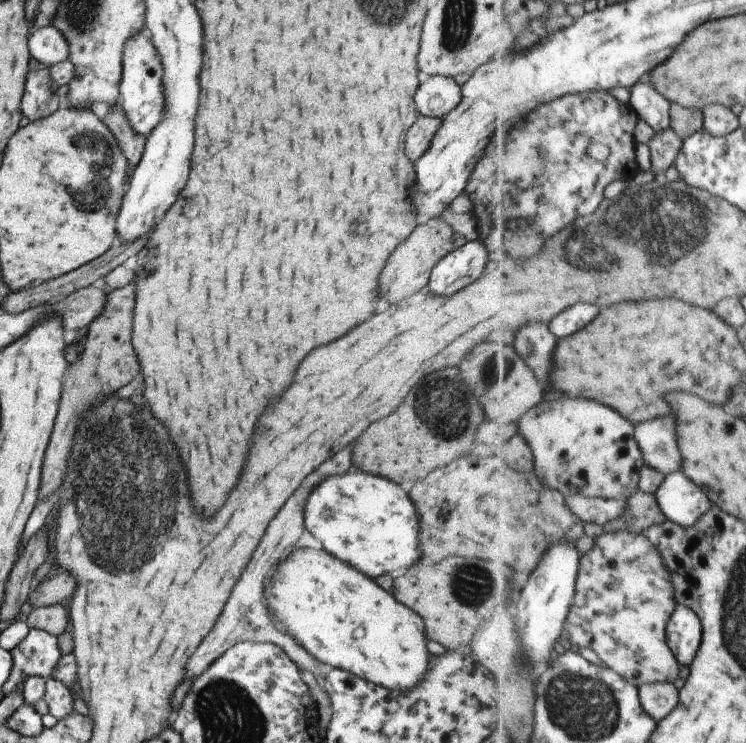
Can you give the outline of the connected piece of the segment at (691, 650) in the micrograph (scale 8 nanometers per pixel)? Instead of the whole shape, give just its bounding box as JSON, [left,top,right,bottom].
[668,603,704,667]

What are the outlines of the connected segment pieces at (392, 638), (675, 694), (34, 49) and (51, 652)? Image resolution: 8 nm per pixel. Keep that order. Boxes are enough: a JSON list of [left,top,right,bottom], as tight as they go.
[[263,548,431,693],[639,682,681,722],[29,26,70,66],[2,629,64,694]]

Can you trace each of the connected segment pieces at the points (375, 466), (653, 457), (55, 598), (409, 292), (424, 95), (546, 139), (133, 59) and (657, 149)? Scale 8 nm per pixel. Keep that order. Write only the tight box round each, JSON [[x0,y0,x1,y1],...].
[[354,368,486,487],[635,416,684,475],[26,572,76,609],[380,217,456,302],[414,76,461,119],[463,91,641,258],[119,28,164,137],[651,127,685,176]]

